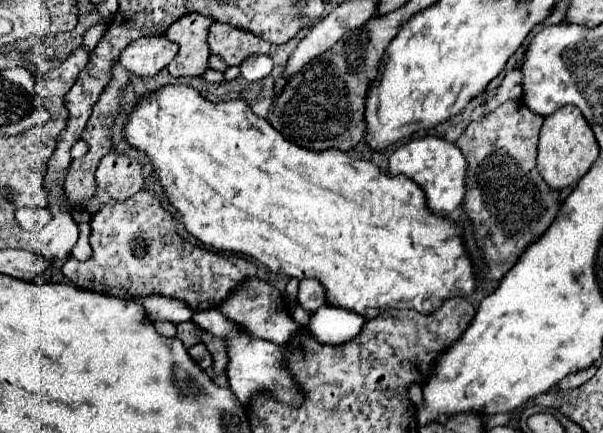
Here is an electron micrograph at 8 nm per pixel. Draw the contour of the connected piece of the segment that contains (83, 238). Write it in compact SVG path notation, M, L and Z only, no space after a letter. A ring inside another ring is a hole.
M89 222L79 224L79 242L71 252L73 258L77 260L89 260L91 258L91 246L89 246Z

